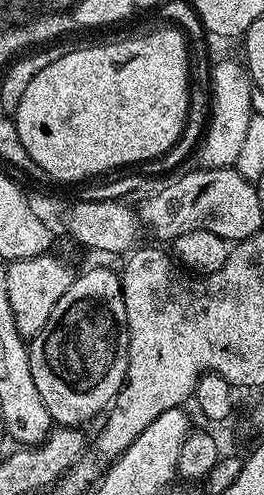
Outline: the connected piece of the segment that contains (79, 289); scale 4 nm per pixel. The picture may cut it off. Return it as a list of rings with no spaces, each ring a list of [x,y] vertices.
[[[94,268],[77,275],[52,308],[48,322],[28,342],[32,380],[44,400],[44,408],[48,408],[51,423],[62,428],[82,428],[85,422],[92,421],[98,413],[101,415],[113,403],[126,382],[129,339],[128,312],[124,307],[119,273],[108,268]]]

